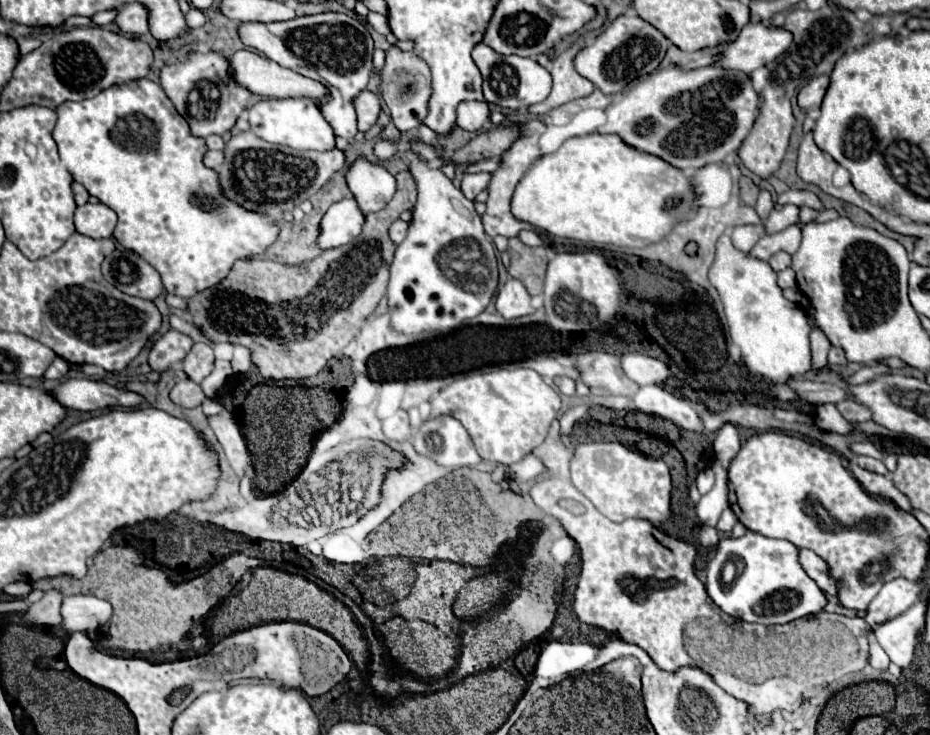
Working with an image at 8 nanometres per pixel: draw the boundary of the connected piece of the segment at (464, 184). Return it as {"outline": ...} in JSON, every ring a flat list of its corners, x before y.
{"outline":[[475,173,475,175,465,175,463,181,461,181,461,191,467,199,475,199,489,183,489,175,485,173]]}

